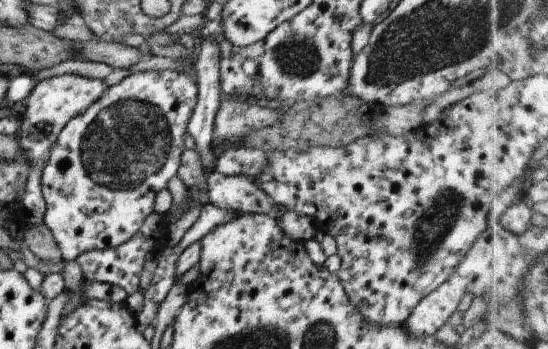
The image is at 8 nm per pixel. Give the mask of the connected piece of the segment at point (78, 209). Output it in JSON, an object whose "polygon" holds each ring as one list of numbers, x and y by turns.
{"polygon":[[172,70,134,72,117,84,109,85,96,103,68,120,53,143,41,175,45,201,44,224,65,261,81,253,126,243,144,219,154,212,154,199,177,175,185,149,184,135,198,99,198,86,188,73]]}

